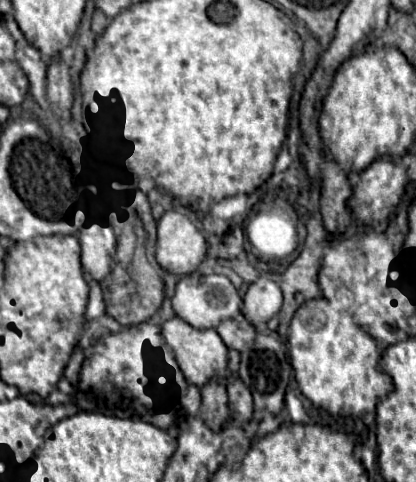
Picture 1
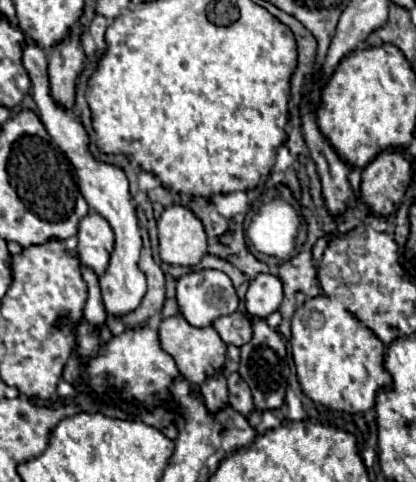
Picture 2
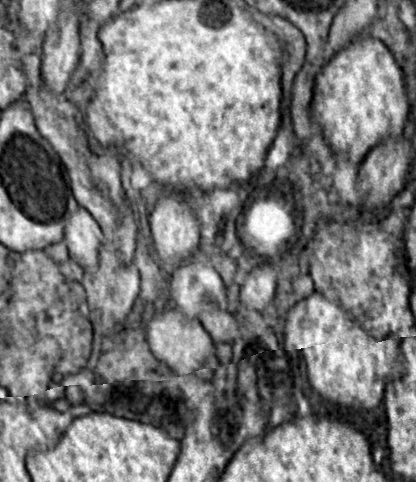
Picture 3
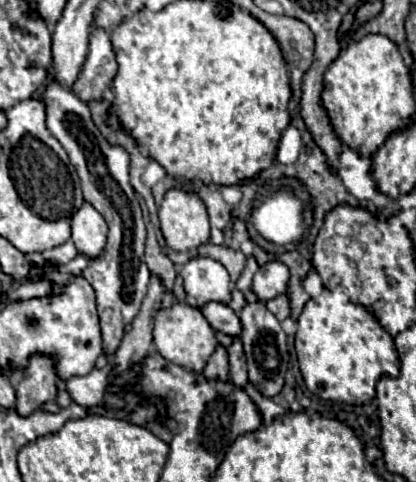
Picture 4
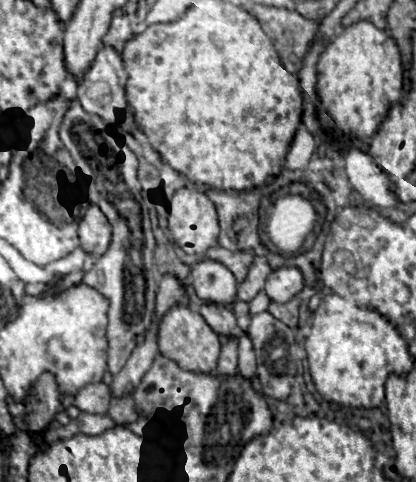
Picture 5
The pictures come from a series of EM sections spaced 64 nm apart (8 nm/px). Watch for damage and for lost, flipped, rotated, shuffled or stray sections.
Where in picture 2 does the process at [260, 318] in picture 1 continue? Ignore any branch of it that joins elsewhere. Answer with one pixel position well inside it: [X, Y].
[265, 294]

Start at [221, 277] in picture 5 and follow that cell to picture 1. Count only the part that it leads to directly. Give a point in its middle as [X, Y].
[205, 303]

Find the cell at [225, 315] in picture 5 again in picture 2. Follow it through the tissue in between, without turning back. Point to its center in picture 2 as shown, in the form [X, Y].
[236, 330]

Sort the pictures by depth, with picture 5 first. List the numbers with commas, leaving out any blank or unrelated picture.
5, 4, 3, 2, 1

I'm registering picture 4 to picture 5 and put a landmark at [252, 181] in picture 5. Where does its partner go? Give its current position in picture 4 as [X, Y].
[243, 172]

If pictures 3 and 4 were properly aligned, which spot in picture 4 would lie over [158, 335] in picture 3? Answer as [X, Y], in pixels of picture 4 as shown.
[167, 334]

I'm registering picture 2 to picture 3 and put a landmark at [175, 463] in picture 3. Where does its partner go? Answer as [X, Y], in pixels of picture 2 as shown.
[166, 464]

